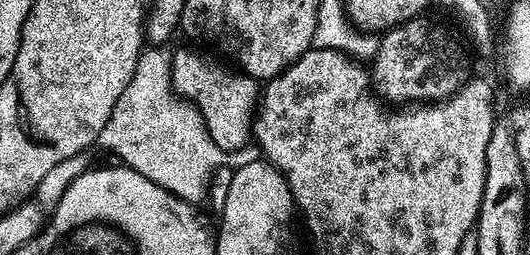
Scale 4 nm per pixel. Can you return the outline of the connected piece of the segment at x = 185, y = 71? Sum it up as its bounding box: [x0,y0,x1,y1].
[170,52,260,152]

